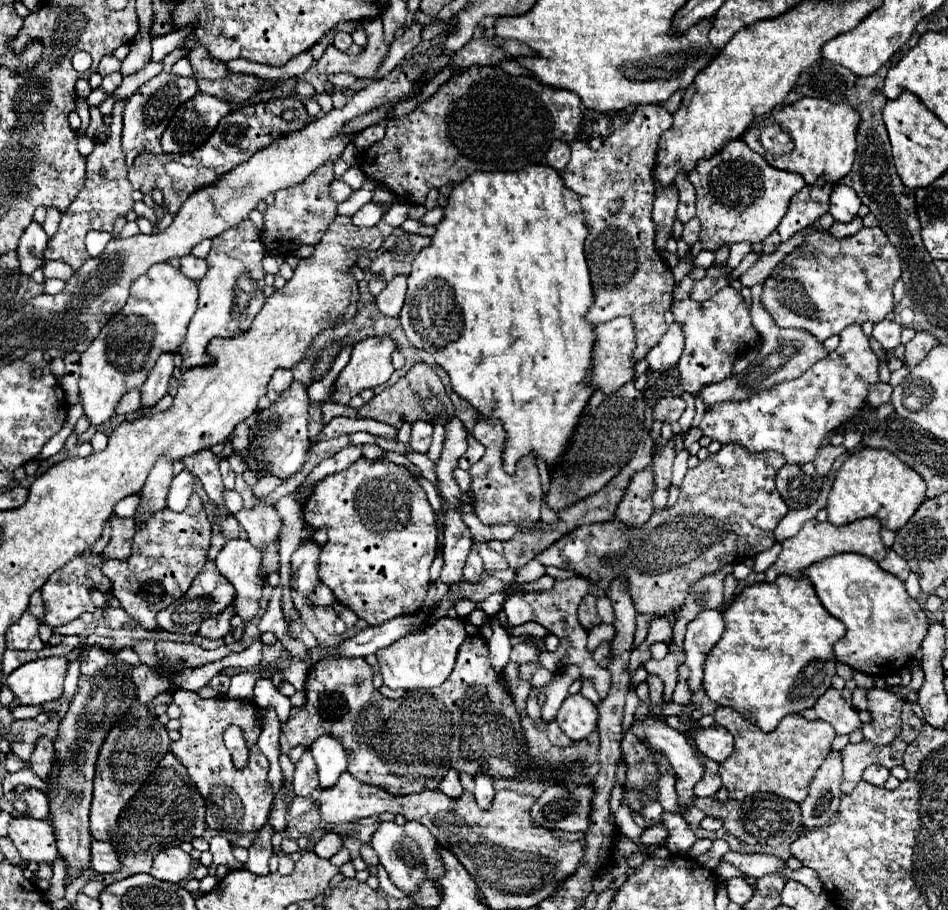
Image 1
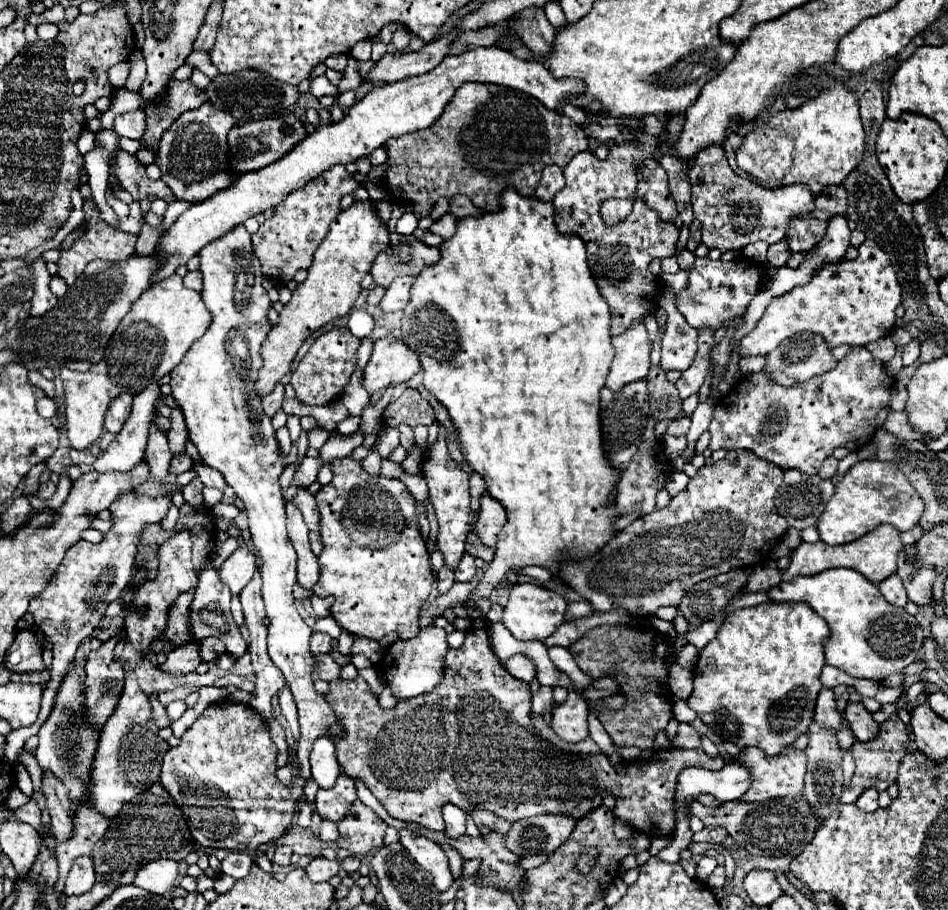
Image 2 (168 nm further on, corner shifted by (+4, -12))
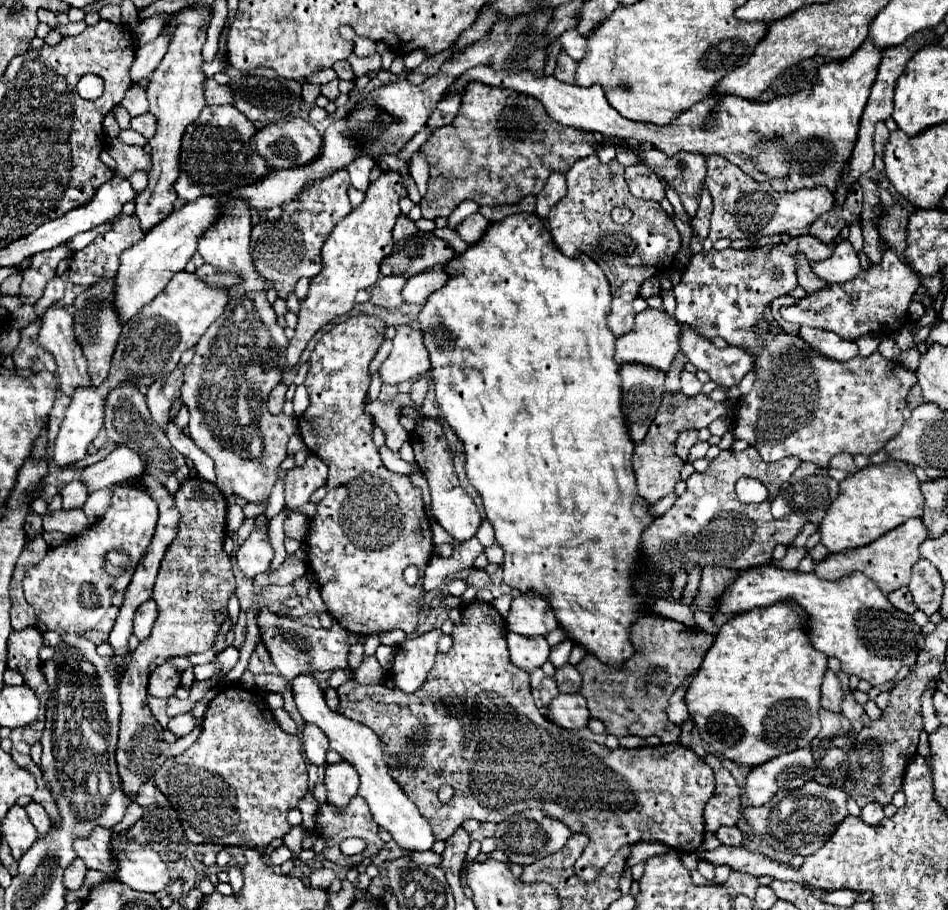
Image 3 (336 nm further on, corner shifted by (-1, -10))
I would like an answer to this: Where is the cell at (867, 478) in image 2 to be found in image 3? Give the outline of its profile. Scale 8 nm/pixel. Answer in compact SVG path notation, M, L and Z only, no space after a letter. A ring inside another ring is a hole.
M887 460L879 466L869 464L855 474L847 476L839 484L839 496L829 506L821 526L821 542L829 552L841 552L847 548L865 546L885 532L897 528L909 518L921 518L923 514L923 494L919 490L919 480L901 460Z

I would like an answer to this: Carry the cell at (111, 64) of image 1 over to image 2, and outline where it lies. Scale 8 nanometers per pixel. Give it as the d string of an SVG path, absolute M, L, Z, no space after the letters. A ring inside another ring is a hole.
M120 62L120 64L112 66L112 68L108 70L110 84L116 86L116 88L122 88L124 82L126 82L126 78L128 78L128 74L130 74L130 64L128 64L128 62Z

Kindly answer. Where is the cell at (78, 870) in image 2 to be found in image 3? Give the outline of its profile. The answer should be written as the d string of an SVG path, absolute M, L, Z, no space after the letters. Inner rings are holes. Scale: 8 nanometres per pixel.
M75 858L73 864L71 864L71 866L67 868L67 872L65 872L65 886L67 886L69 890L79 890L79 886L81 886L83 880L85 880L85 874L87 874L85 862L83 862L81 858Z

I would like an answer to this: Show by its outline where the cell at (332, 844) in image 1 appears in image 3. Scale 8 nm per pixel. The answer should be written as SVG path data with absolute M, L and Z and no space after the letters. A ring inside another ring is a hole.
M319 868L319 870L313 870L309 880L311 880L311 886L315 888L329 888L329 884L335 880L335 870L331 868Z

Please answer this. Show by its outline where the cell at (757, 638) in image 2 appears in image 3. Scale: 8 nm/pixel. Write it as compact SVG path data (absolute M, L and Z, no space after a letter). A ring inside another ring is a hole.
M779 602L779 604L773 604L773 606L767 606L767 608L753 608L753 610L747 610L747 612L741 612L741 614L735 614L733 618L729 618L721 630L717 632L715 636L715 642L713 646L707 650L705 658L703 658L703 664L701 668L697 670L697 674L693 676L693 680L689 682L689 688L687 688L687 694L685 694L685 702L689 706L689 714L691 718L695 720L695 726L701 734L701 738L705 742L709 742L715 752L719 752L721 756L733 760L733 762L739 762L739 764L747 764L747 766L759 766L763 762L769 762L781 754L787 754L787 752L793 752L793 750L799 750L799 748L805 748L811 744L811 740L817 736L821 724L819 724L819 686L821 686L821 680L827 672L827 656L819 650L813 648L811 644L811 638L809 638L809 630L807 630L807 614L805 610L801 610L795 602Z

